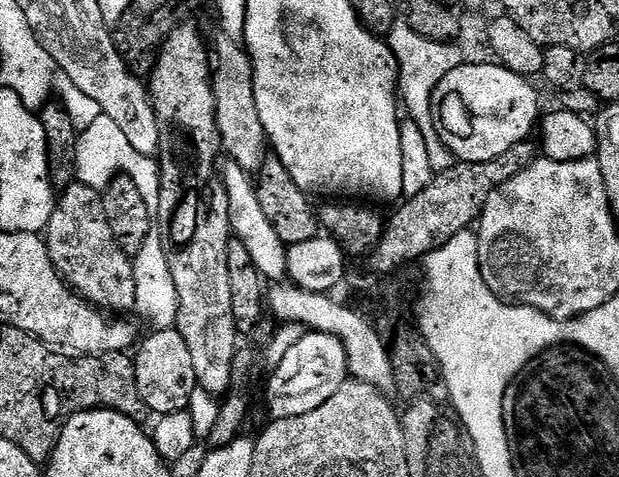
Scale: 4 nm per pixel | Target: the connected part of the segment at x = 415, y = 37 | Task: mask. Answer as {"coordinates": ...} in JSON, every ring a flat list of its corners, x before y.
{"coordinates":[[405,23,393,24,386,40,388,46,392,48,392,54,396,56,396,66,400,68,398,97,402,102,403,112,406,114,407,120,418,123,422,136,426,138,426,148,433,174,450,171,450,167,458,164,458,158,450,151,450,147,446,147,446,143,442,143,442,139,438,135,438,127,434,127,432,96,438,83,442,83,442,79,446,79,446,75,450,75,450,71,465,64,466,57,460,54,459,44,444,44,422,38]]}

